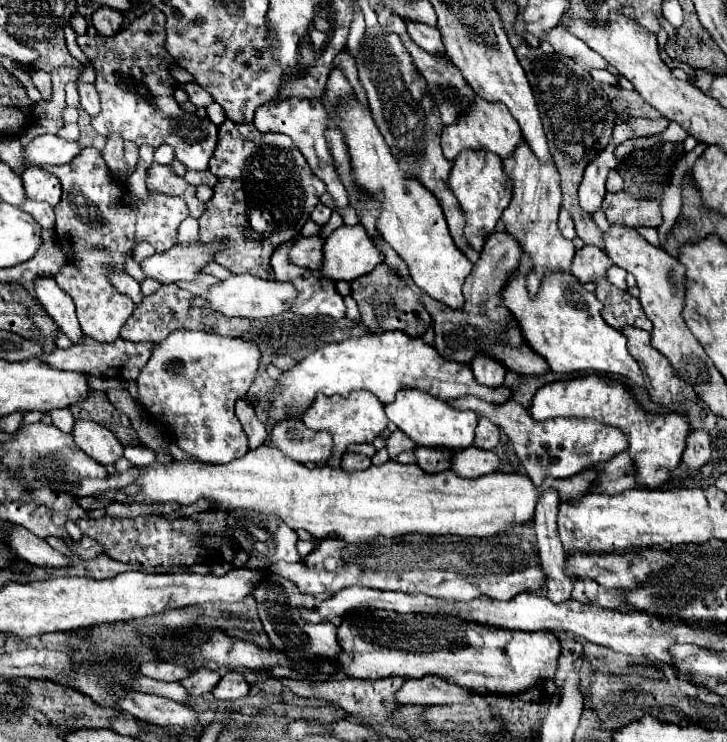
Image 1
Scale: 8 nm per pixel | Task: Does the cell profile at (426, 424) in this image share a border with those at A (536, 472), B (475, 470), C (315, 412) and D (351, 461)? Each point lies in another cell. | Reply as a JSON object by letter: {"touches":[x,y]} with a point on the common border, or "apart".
{"A":{"touches":[461,410]},"B":{"touches":[464,448]},"C":{"touches":[385,413]},"D":"apart"}

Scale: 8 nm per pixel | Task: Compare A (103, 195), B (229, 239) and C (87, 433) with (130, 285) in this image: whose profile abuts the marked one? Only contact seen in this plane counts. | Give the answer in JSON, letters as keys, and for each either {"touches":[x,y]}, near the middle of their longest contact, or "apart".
{"A":{"touches":[114,286]},"B":"apart","C":"apart"}

